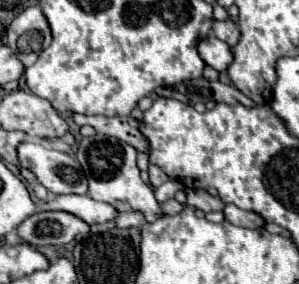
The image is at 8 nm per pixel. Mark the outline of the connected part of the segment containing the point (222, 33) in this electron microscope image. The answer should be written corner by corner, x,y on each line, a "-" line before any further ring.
225,20
225,22
213,22
213,34
223,40
225,44
233,46
239,40
239,32
237,32
237,24
233,20

